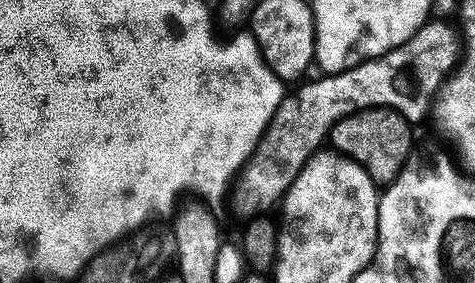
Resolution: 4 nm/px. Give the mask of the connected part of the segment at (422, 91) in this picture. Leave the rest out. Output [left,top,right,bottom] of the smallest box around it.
[231,20,457,220]

